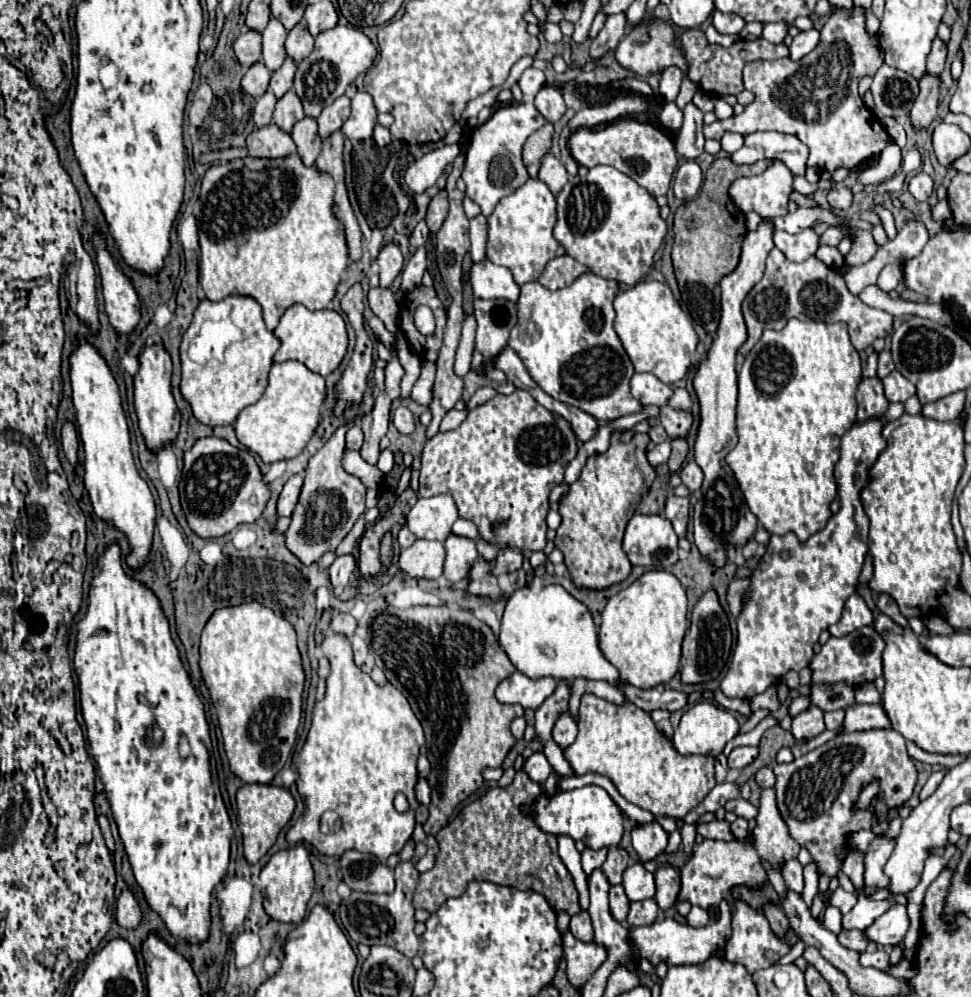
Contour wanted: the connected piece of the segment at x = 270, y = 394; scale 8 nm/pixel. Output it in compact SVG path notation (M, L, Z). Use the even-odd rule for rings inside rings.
M299 361L275 363L269 371L269 383L261 399L245 407L237 417L235 421L237 439L251 453L257 453L261 461L267 465L297 457L309 443L319 423L323 401L325 401L325 379L321 375L309 371Z

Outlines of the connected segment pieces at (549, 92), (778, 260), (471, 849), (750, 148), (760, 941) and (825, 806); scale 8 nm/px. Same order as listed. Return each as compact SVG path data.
M543 87L537 97L535 97L535 107L537 111L549 121L549 123L555 123L559 121L563 115L565 115L565 101L563 101L563 95L559 89L555 87Z
M773 249L767 257L767 269L763 279L747 293L743 301L743 317L747 325L747 341L741 345L741 353L747 355L751 347L761 339L765 329L783 329L789 319L801 321L843 321L849 325L851 343L857 351L871 347L877 337L885 337L891 331L893 317L881 309L865 305L857 295L847 289L845 277L839 269L831 269L821 263L815 255L801 263L789 261L779 249Z
M519 769L509 789L491 787L469 803L435 835L439 853L433 869L419 875L413 907L433 913L447 899L459 897L469 881L491 881L519 891L537 891L547 899L555 913L579 913L581 907L577 901L577 889L557 853L557 837L539 831L533 819L521 815L519 811L521 803L531 803L539 793L541 785L533 783L527 773Z
M751 133L745 137L745 143L739 151L731 153L729 159L737 165L755 163L761 159L779 159L783 161L795 175L805 175L807 147L793 135L783 133Z
M731 899L729 907L731 907L731 937L729 937L723 953L725 953L727 961L741 963L749 973L775 965L797 943L797 933L791 927L785 931L785 935L777 935L769 927L769 921L765 919L765 915L759 909L751 907L749 903L745 903L741 899Z
M869 729L869 731L853 731L843 733L815 751L805 753L791 763L783 763L775 767L777 783L777 805L781 817L785 819L791 837L809 853L819 865L821 881L819 895L825 905L829 881L837 875L841 861L837 861L835 851L843 847L847 835L857 829L869 829L871 813L867 809L851 813L851 807L859 795L859 789L879 777L881 791L885 795L885 805L901 807L913 793L917 785L917 767L905 749L905 739L901 733L893 729Z

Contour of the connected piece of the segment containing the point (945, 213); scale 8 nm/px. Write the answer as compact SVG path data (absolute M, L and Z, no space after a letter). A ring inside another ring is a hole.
M937 201L937 205L931 207L931 215L933 215L933 221L947 221L951 217L951 209L947 201Z

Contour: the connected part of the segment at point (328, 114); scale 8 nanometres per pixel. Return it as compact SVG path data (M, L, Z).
M343 95L333 105L325 107L323 113L317 117L321 139L327 139L333 131L339 131L341 125L347 121L347 117L349 117L349 99Z

